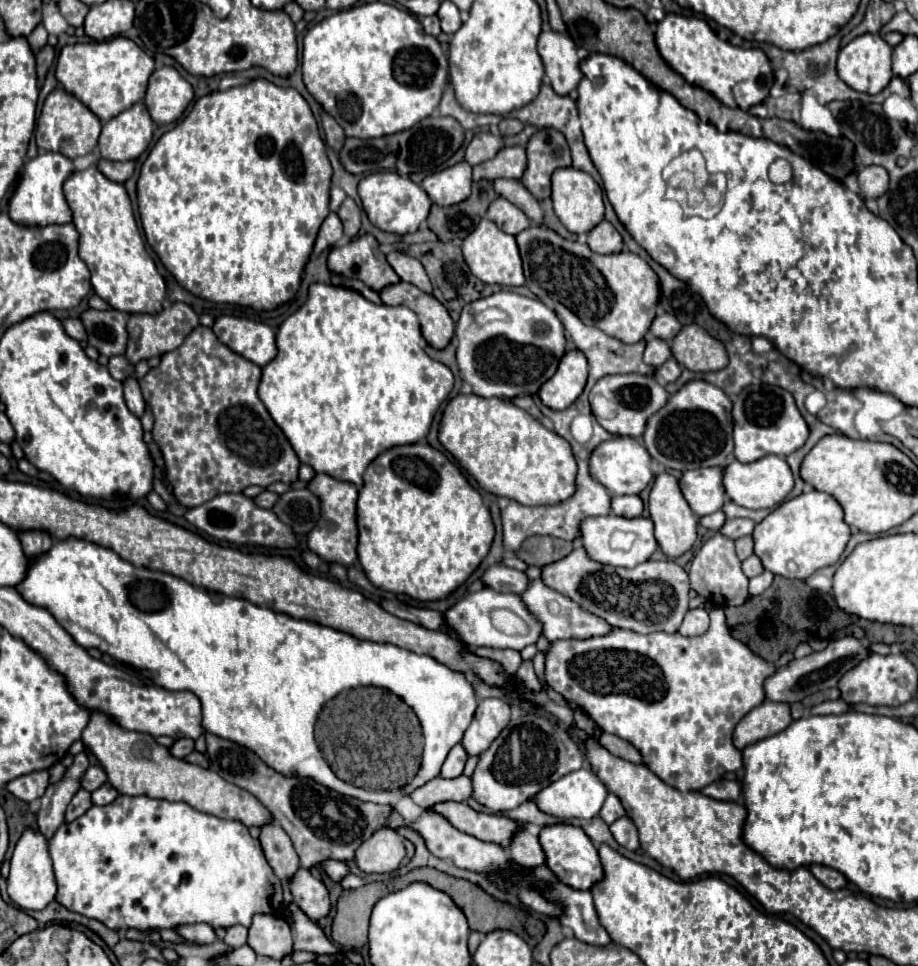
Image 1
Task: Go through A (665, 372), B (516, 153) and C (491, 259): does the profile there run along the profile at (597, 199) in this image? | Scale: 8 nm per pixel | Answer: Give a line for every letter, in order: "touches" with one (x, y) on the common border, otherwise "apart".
A: apart
B: apart
C: apart

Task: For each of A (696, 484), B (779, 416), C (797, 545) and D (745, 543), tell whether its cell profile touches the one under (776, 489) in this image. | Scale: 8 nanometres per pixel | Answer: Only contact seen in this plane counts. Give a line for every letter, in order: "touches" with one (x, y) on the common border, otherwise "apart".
A: touches (723, 483)
B: touches (758, 459)
C: touches (780, 503)
D: apart

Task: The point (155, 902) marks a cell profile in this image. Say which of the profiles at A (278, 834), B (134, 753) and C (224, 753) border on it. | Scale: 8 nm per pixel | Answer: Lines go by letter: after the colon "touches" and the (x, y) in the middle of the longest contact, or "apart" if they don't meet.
A: touches (268, 863)
B: touches (189, 805)
C: apart

